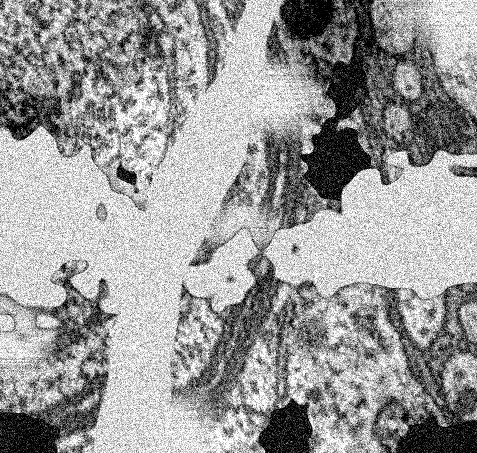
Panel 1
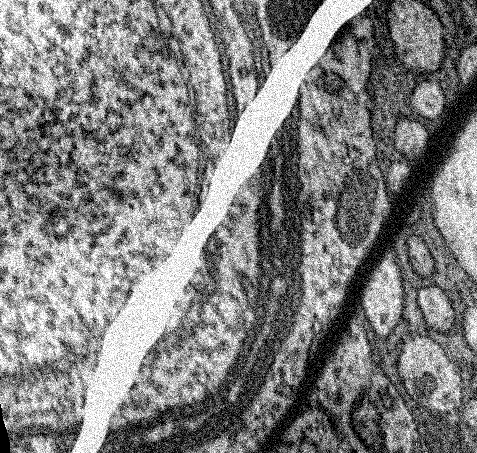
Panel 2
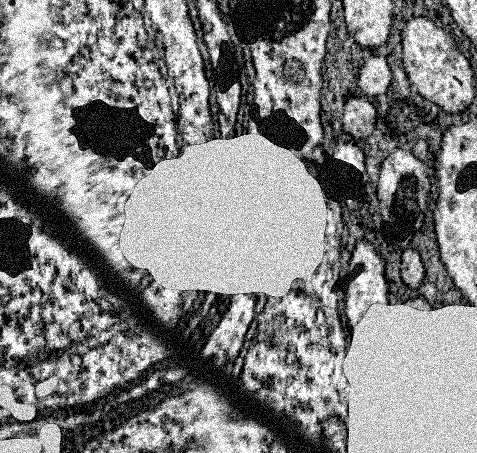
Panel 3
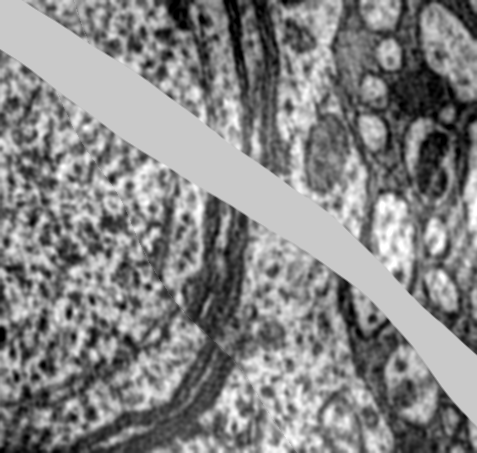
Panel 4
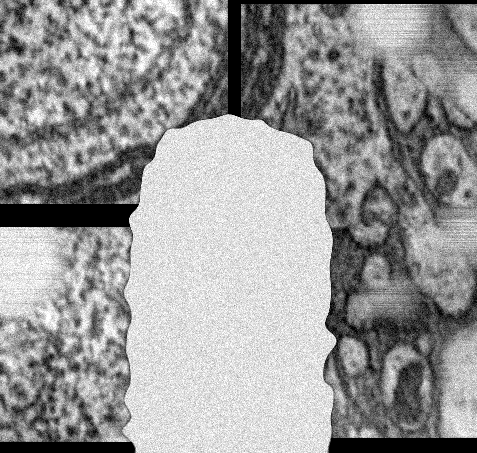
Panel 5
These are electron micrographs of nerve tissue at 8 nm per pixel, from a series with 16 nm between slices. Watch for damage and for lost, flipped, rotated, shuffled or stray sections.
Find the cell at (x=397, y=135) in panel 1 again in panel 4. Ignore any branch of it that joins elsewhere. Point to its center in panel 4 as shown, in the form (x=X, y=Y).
(x=375, y=92)

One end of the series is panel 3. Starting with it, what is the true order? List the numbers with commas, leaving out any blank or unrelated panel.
3, 2, 5, 1, 4

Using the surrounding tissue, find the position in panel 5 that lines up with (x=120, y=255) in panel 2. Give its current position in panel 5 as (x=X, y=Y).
(x=127, y=22)

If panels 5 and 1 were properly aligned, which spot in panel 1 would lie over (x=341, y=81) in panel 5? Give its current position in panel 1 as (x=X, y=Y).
(x=343, y=295)

